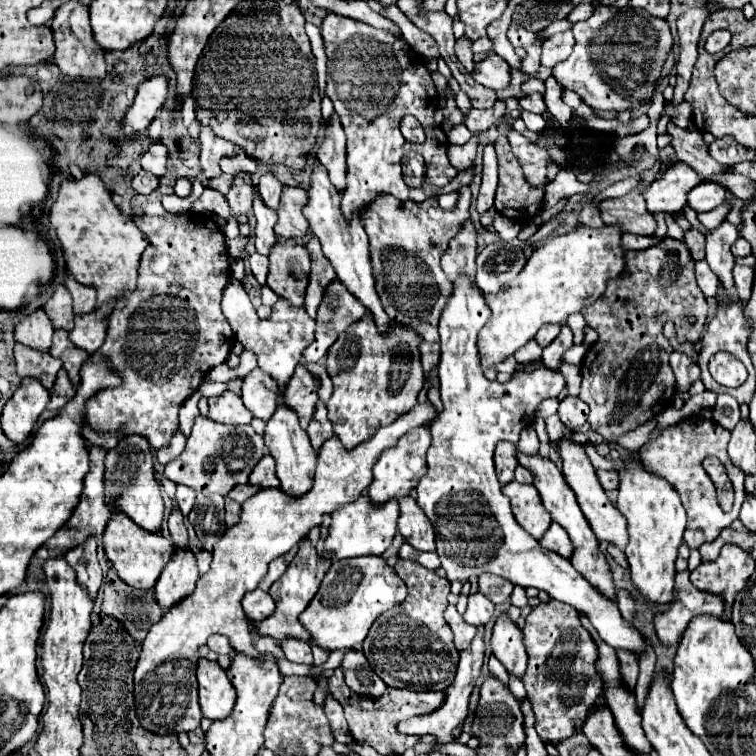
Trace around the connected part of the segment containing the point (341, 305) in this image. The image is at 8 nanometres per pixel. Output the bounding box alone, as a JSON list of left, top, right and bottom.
[303,281,366,363]

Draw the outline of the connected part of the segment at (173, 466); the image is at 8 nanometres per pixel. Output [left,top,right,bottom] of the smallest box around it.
[164,415,266,497]

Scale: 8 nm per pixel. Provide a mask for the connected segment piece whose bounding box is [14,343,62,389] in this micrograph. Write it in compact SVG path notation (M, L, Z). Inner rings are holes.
M16 343L14 357L16 357L16 369L20 377L28 377L28 375L36 377L46 389L52 389L56 373L62 367L60 359L52 357L50 351L38 351L22 343Z

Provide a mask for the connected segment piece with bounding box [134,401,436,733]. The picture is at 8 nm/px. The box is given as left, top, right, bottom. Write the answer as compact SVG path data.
M430 401L418 403L408 413L400 415L394 423L382 425L376 433L354 449L344 449L334 435L320 447L318 469L314 485L308 493L294 497L282 489L260 489L246 503L242 503L240 521L226 529L214 545L214 559L208 573L200 577L196 589L184 601L172 605L158 623L154 623L142 643L140 659L134 671L134 701L140 705L140 725L158 733L158 727L170 727L172 731L194 731L200 725L202 711L198 705L196 663L198 647L208 641L210 635L222 633L230 639L234 649L244 651L253 659L264 655L252 647L248 621L242 611L242 597L254 591L260 579L268 571L268 563L282 553L288 553L314 525L322 523L324 513L332 513L336 507L354 501L372 483L372 465L382 451L396 445L396 441L414 427L420 427L436 417L436 409Z

